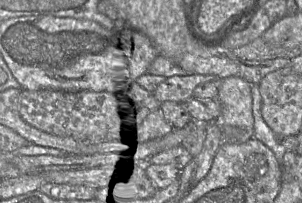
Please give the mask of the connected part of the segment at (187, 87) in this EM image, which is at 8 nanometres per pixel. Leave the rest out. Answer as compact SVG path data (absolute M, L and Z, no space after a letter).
M189 74L167 78L151 92L152 97L160 104L167 101L184 103L193 97L194 89L211 81L220 82L222 79L214 75Z

